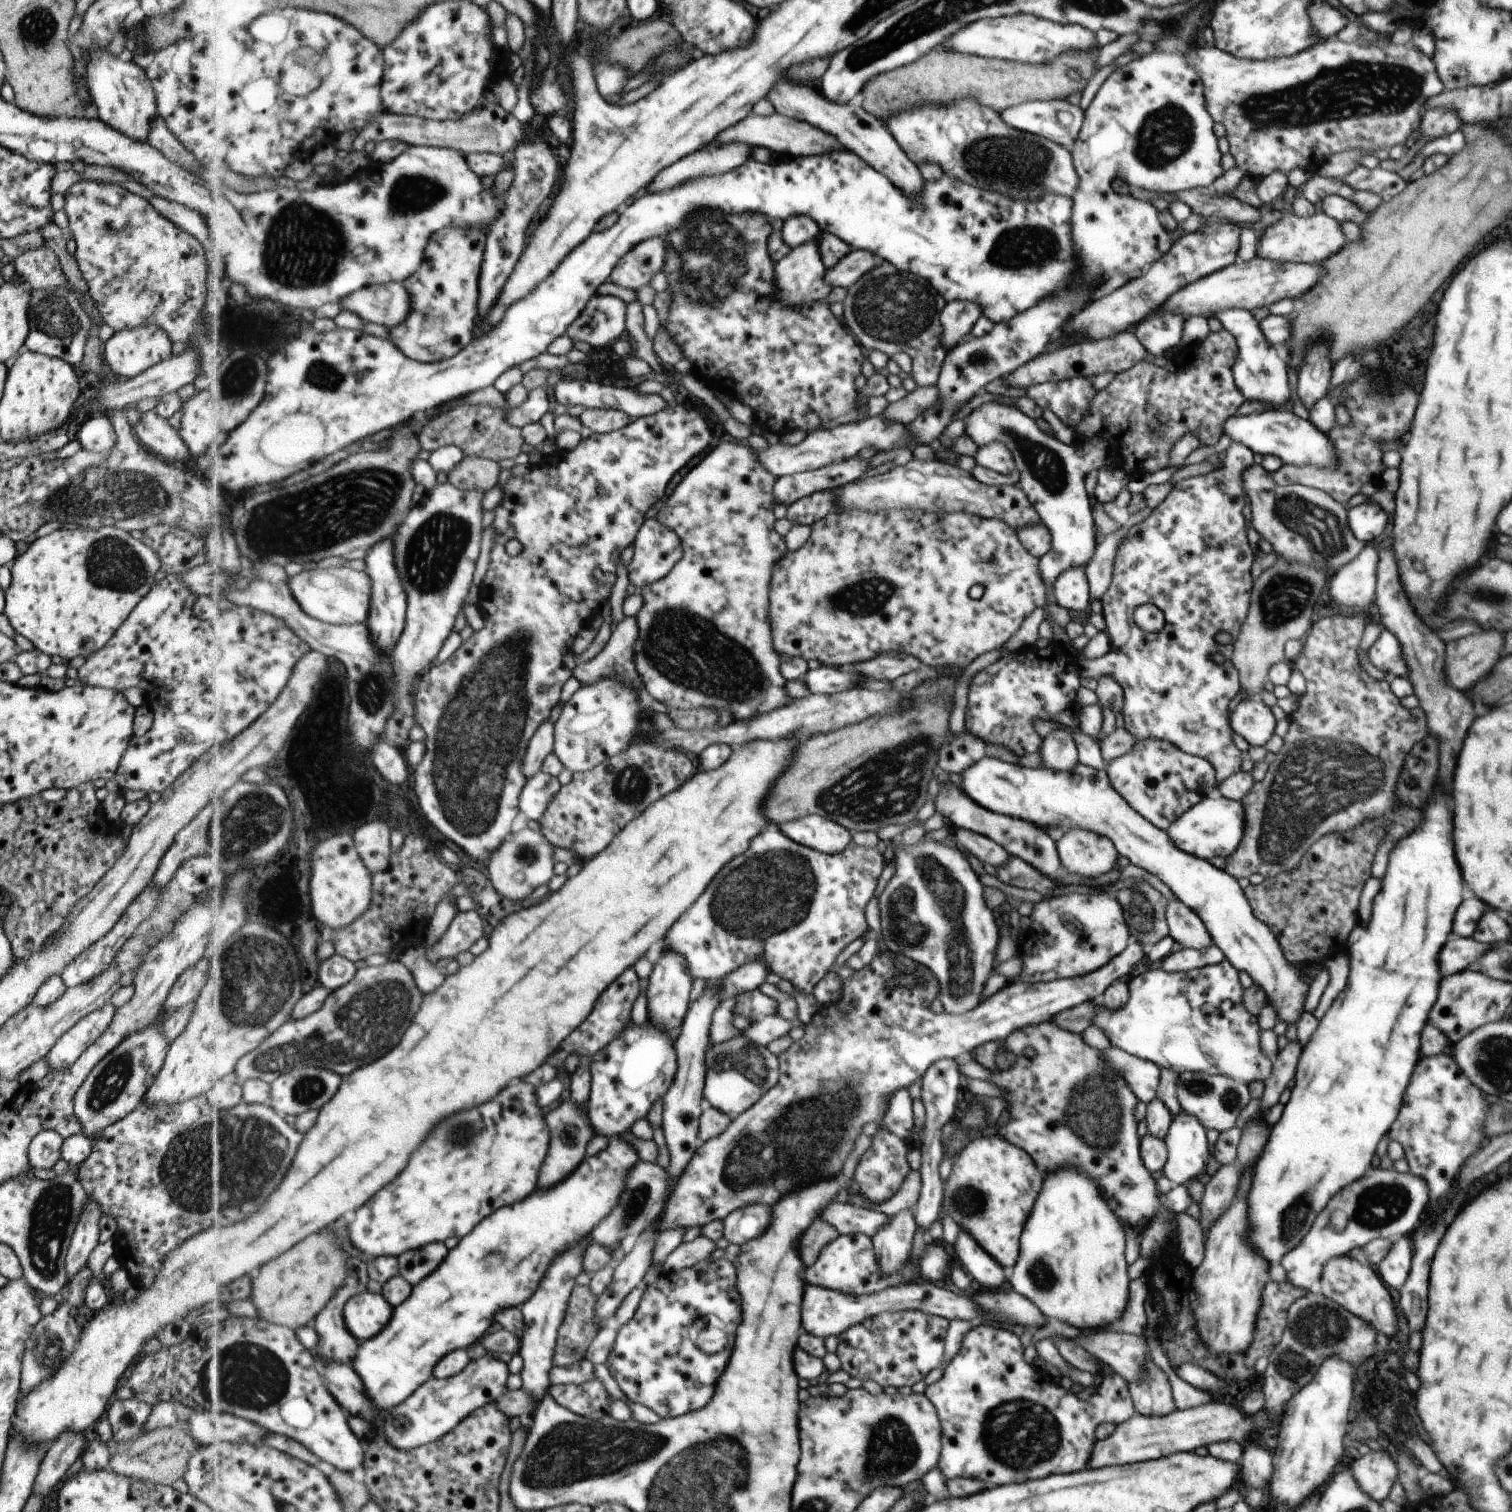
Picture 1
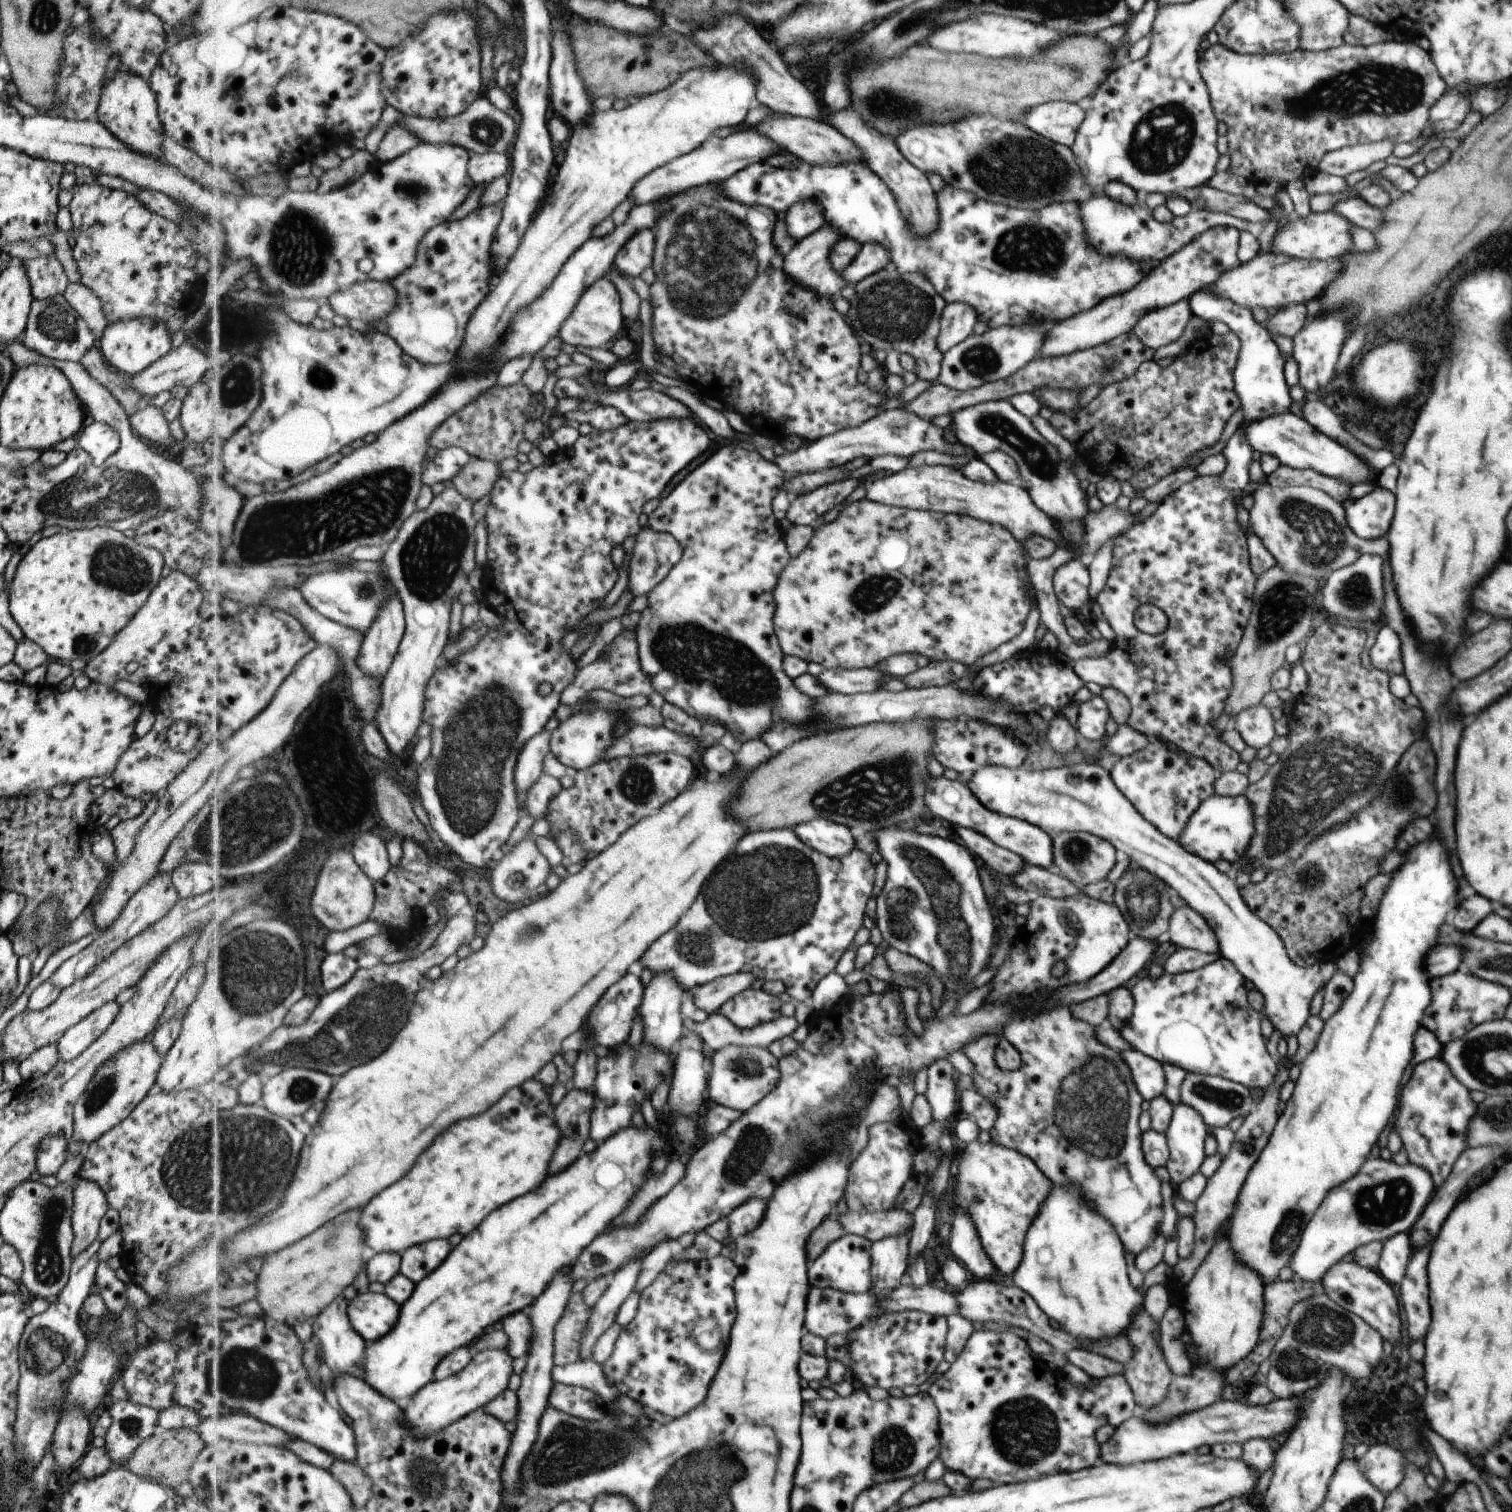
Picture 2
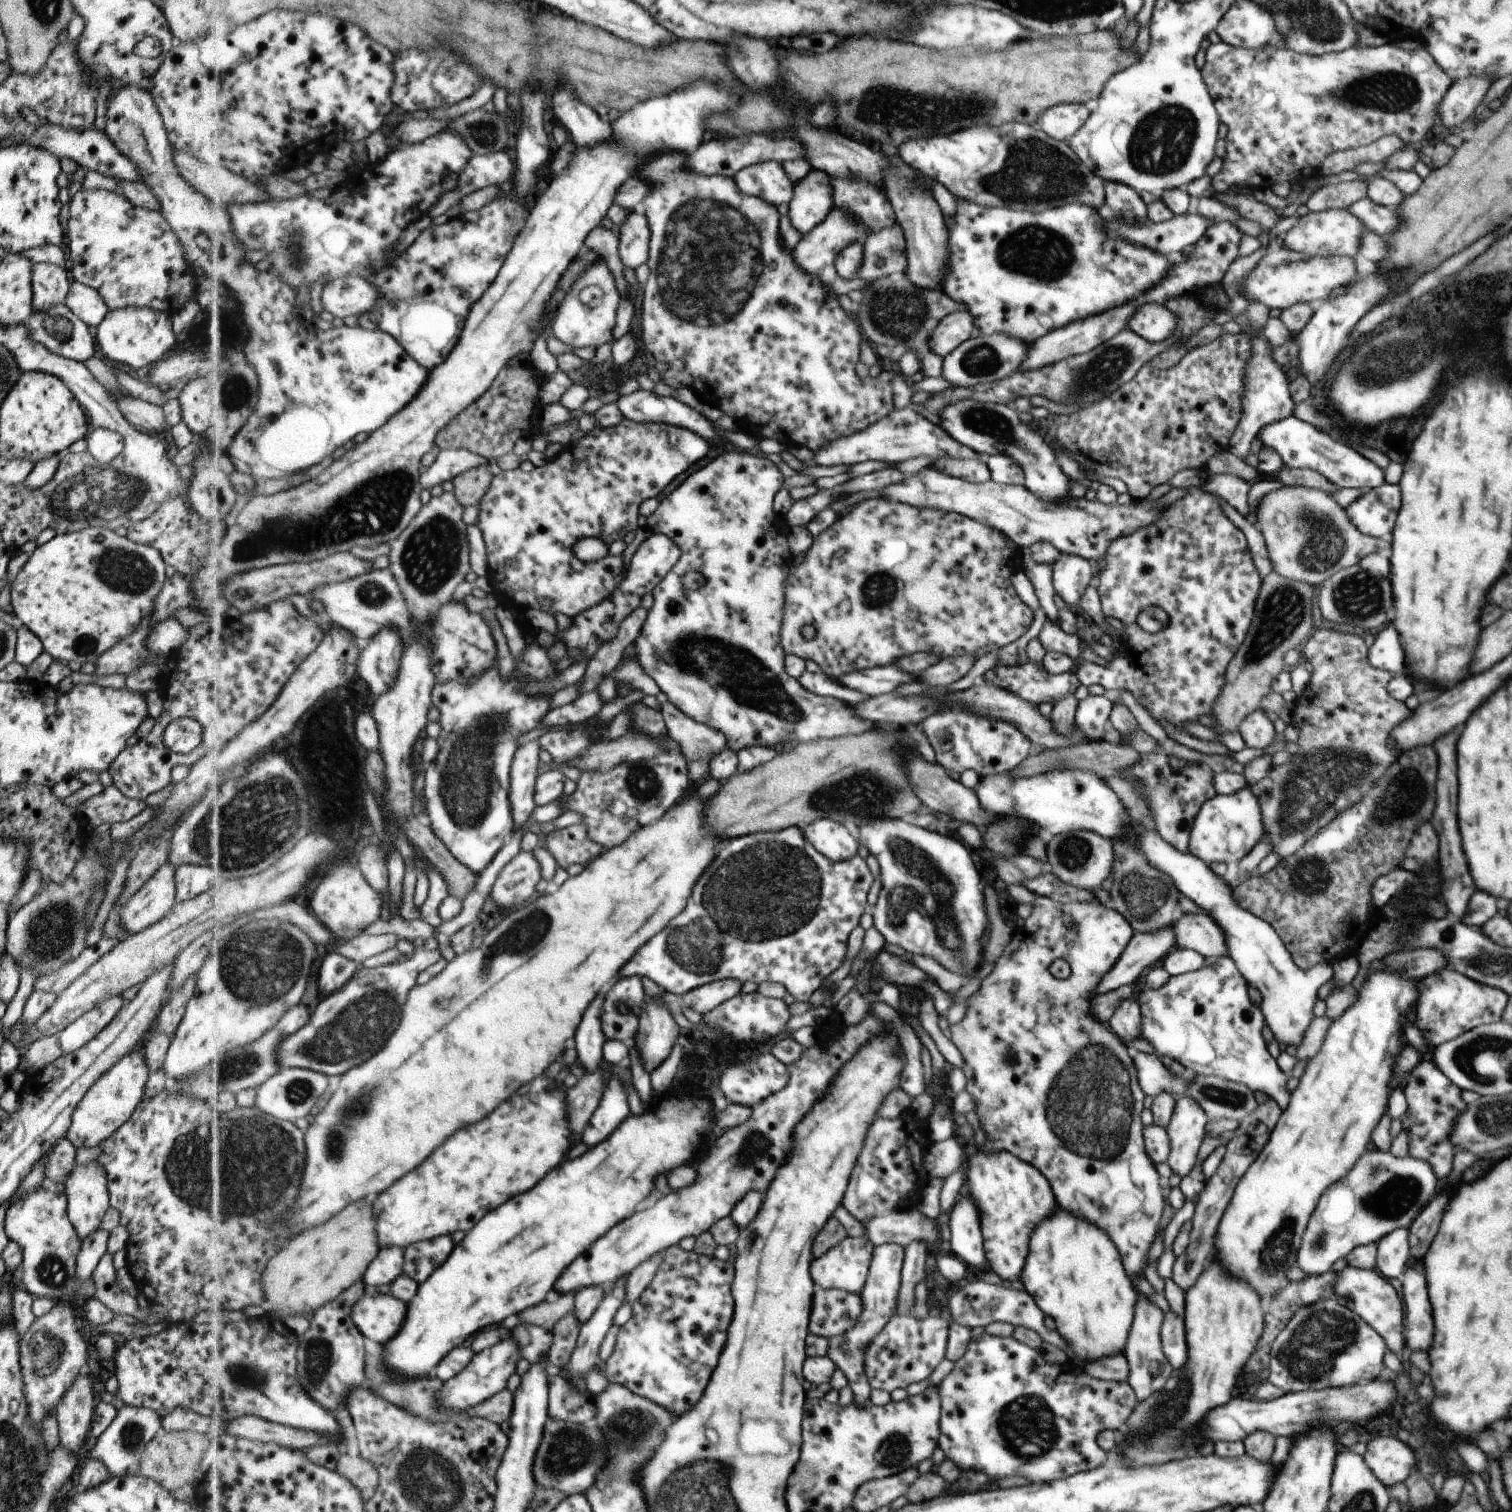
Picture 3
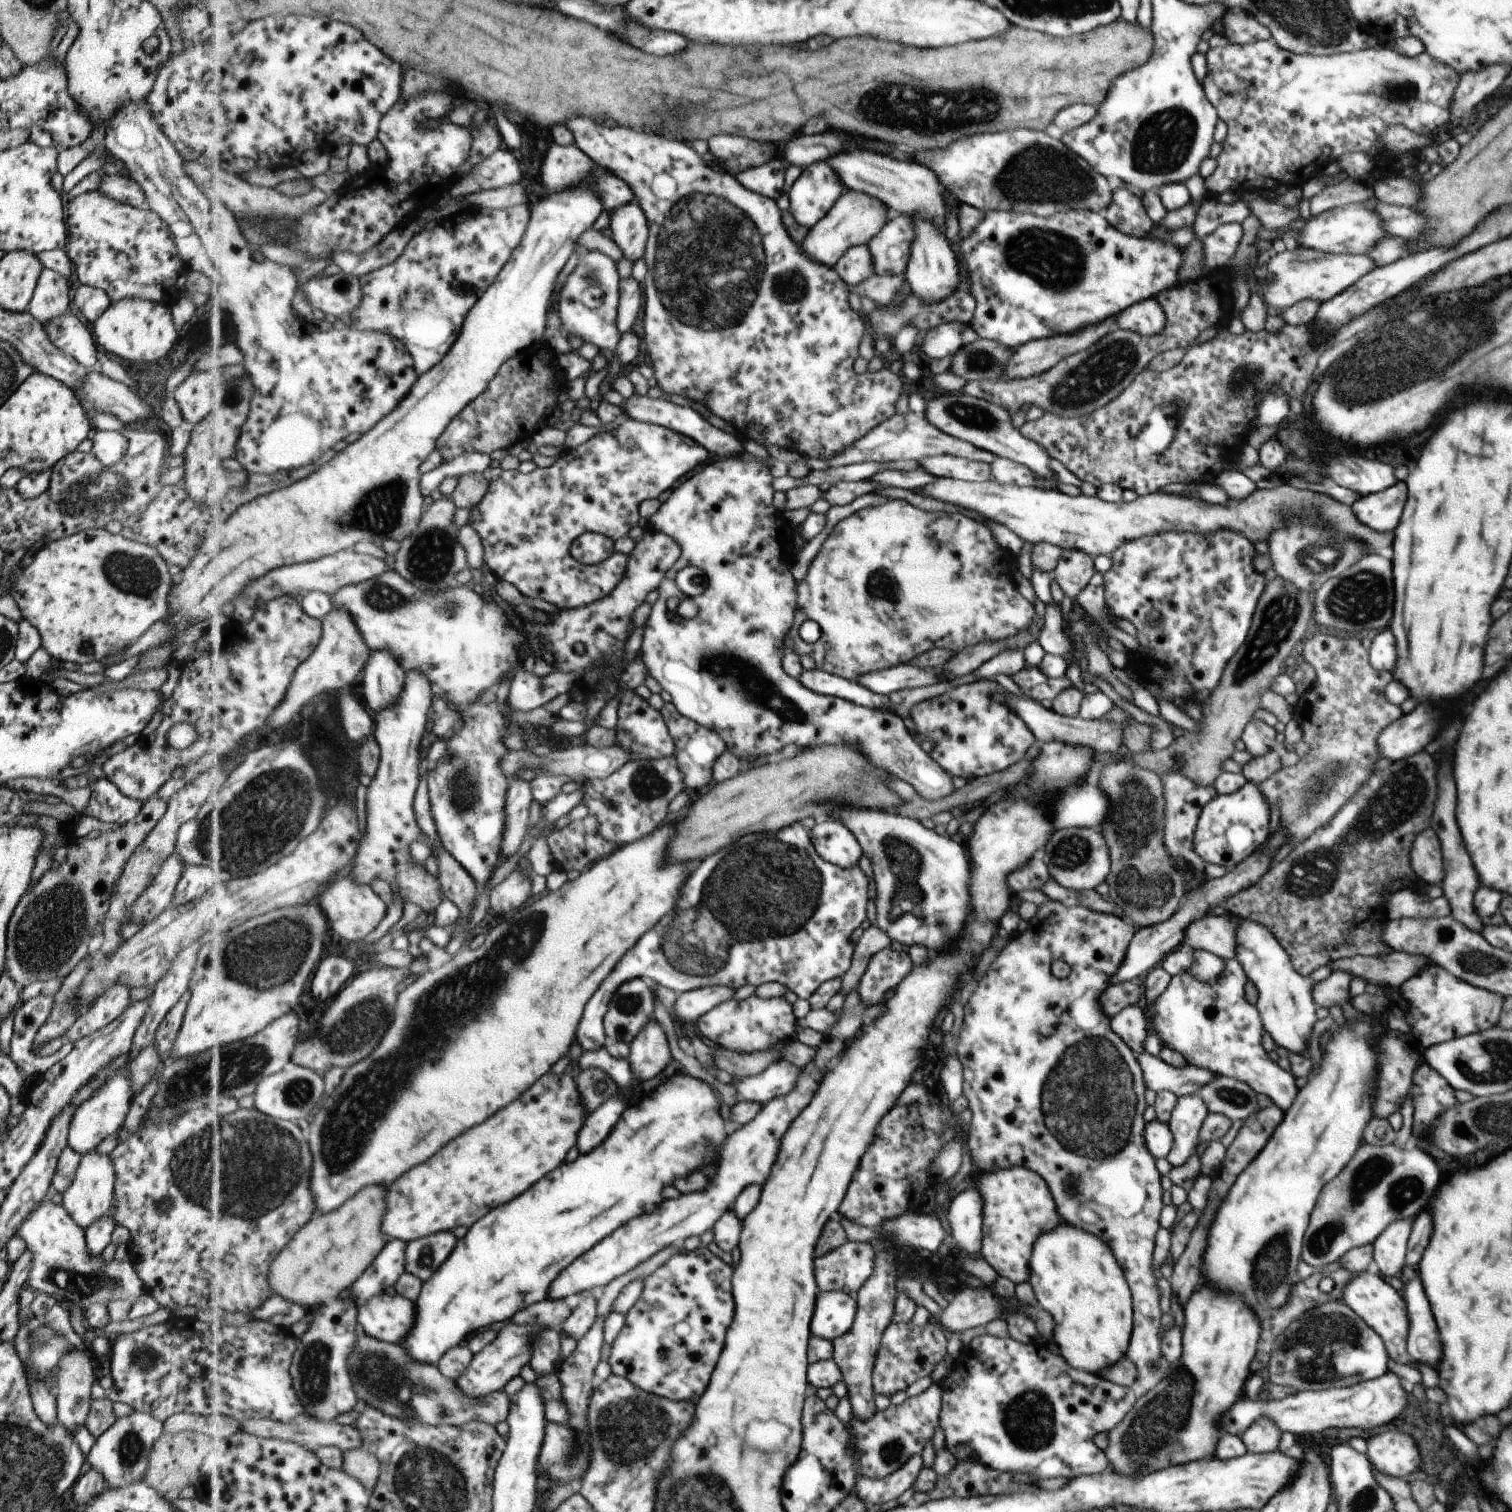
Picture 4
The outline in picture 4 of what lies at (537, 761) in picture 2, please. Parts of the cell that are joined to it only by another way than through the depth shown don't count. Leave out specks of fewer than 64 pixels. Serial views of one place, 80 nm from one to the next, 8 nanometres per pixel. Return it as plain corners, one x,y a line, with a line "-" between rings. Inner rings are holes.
517,775
511,778
508,797
506,800
506,832
502,842
502,856
504,860
513,858
529,832
529,818
531,818
531,804
535,800
531,783

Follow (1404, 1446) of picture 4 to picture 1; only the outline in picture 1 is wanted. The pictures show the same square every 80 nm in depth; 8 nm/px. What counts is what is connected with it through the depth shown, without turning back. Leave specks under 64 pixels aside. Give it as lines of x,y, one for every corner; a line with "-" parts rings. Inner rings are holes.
1382,1445
1372,1447
1371,1451
1348,1462
1352,1475
1358,1485
1381,1504
1398,1478
1395,1461

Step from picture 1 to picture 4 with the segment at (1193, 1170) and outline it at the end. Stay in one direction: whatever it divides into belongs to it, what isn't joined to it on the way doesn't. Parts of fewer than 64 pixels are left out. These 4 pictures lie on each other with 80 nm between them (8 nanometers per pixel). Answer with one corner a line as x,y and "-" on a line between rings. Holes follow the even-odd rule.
1197,1093
1177,1097
1167,1122
1173,1144
1166,1160
1172,1167
1181,1166
1193,1152
1199,1127
1207,1113
1205,1103

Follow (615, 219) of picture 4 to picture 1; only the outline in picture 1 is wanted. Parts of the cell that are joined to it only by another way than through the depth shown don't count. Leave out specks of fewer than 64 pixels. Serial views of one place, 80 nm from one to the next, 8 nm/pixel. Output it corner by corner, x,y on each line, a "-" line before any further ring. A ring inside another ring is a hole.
655,237
645,240
629,254
623,256
609,281
635,293
645,286
650,286
653,276
663,272
663,266
667,264
665,246
667,246
665,238

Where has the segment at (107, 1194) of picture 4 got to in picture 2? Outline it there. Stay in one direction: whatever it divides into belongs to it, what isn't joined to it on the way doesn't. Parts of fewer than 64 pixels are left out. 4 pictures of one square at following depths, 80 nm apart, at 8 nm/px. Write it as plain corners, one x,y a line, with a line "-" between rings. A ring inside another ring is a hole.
74,1178
70,1225
72,1243
70,1257
76,1257
97,1237
99,1220
108,1209
105,1195
96,1182
86,1178

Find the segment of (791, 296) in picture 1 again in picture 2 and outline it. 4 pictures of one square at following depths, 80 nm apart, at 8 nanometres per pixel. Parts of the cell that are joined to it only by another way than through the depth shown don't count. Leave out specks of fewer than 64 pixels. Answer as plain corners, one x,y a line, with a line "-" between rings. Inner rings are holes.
825,223
816,233
804,238
795,246
795,250
784,260
784,269
808,289
816,290
819,294
832,298
840,296
847,285
853,285
833,268
830,259
834,246
842,238
845,239
846,237
842,236
839,229
836,229
831,223

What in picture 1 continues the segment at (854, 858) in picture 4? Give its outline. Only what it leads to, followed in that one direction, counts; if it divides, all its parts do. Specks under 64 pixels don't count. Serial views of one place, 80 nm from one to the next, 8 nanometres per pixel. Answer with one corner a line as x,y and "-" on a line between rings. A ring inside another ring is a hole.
807,816
803,820
783,824
783,830
802,845
829,854
843,852
853,840
850,830
823,816

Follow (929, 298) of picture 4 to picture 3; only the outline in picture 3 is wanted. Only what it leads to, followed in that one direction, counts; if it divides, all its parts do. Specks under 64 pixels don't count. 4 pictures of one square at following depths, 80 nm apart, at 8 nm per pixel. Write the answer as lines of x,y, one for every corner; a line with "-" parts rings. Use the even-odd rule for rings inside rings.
897,155
890,158
887,157
887,158
892,162
892,166
888,169
888,172
884,175
884,178
885,178
885,182
891,182
891,184
887,184
885,188
887,188
887,198
891,200
891,204
895,204
895,218
897,218
897,224
901,226
901,230
903,230
903,234
905,234
905,254
907,254
907,272
905,272
905,276
913,286
917,286
919,288
925,288
925,290
935,290
935,288
940,288
942,286
942,279
944,278
943,274
945,274
945,268
947,268
947,262
949,262
949,250
947,250
947,230
945,230
945,224
943,224
943,216
941,216
941,212
939,212
939,208
937,208
937,204
935,204
935,200
933,200
933,198
931,198
931,196
929,196
929,194
927,194
927,192
925,192
925,190
923,190
923,188
921,188
919,184
915,186
915,178
917,178
918,174
913,174
913,172
917,172
917,171
913,171
911,168
905,165
900,159
900,157

